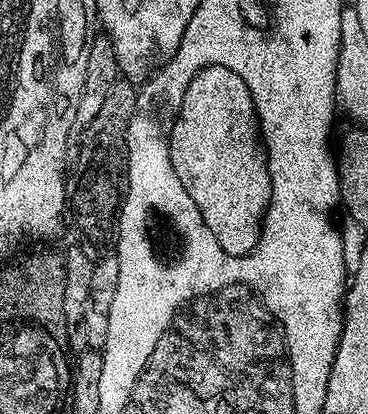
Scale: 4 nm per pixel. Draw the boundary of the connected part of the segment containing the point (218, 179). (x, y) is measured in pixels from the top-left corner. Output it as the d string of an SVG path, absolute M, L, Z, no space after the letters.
M221 65L207 66L191 77L170 131L169 155L173 171L198 205L206 227L216 237L221 249L230 256L250 255L259 243L262 221L271 201L271 174L255 118L255 99L245 81L233 69Z

